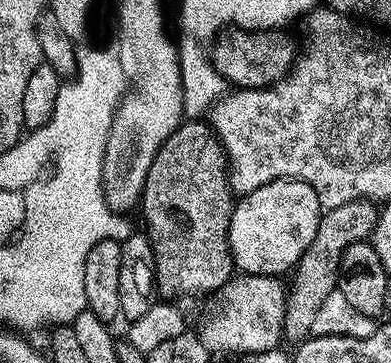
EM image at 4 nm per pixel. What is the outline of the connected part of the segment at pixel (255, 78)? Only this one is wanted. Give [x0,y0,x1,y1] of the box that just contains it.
[211,29,299,89]

